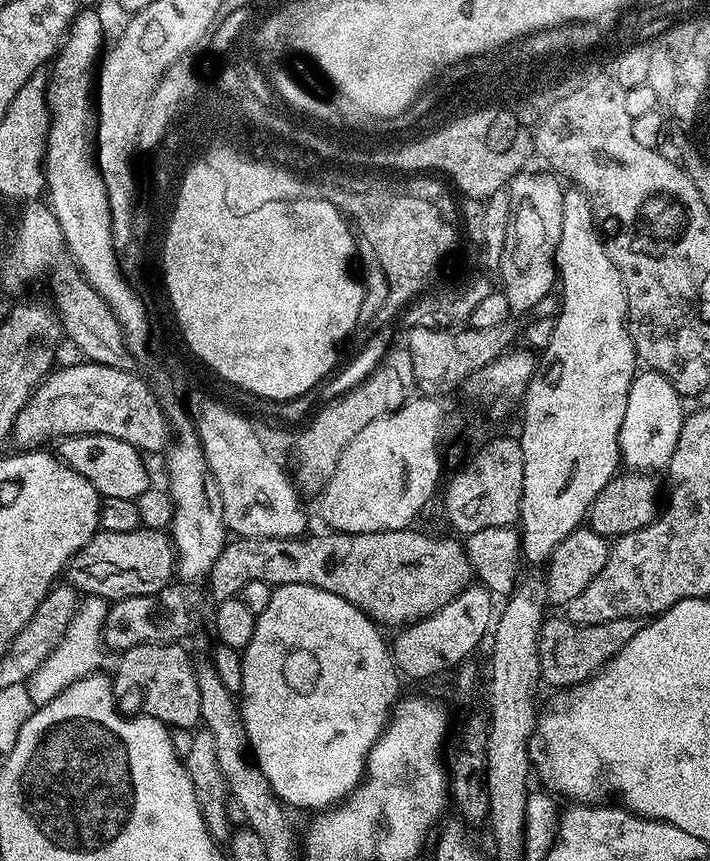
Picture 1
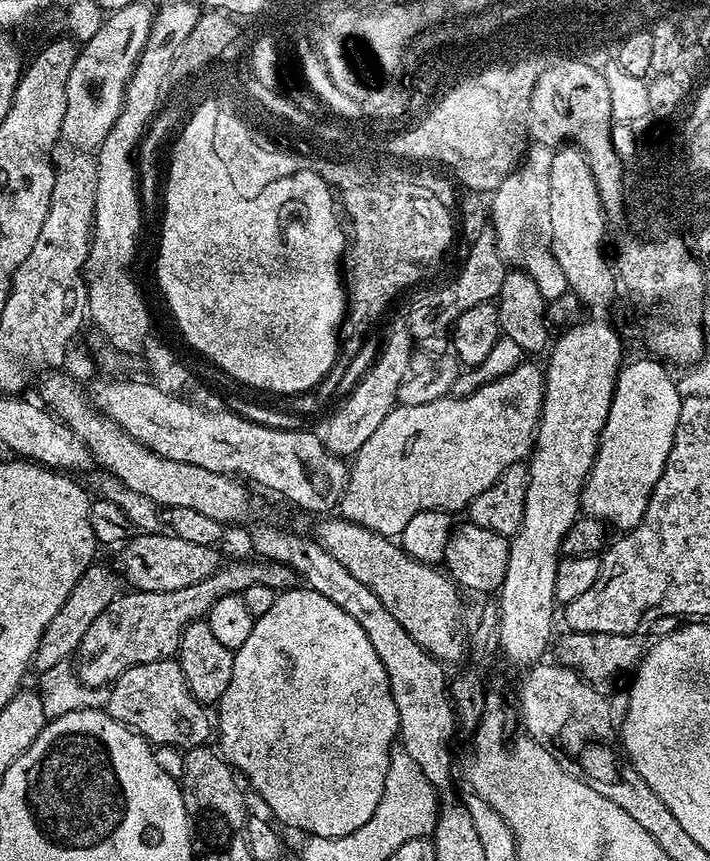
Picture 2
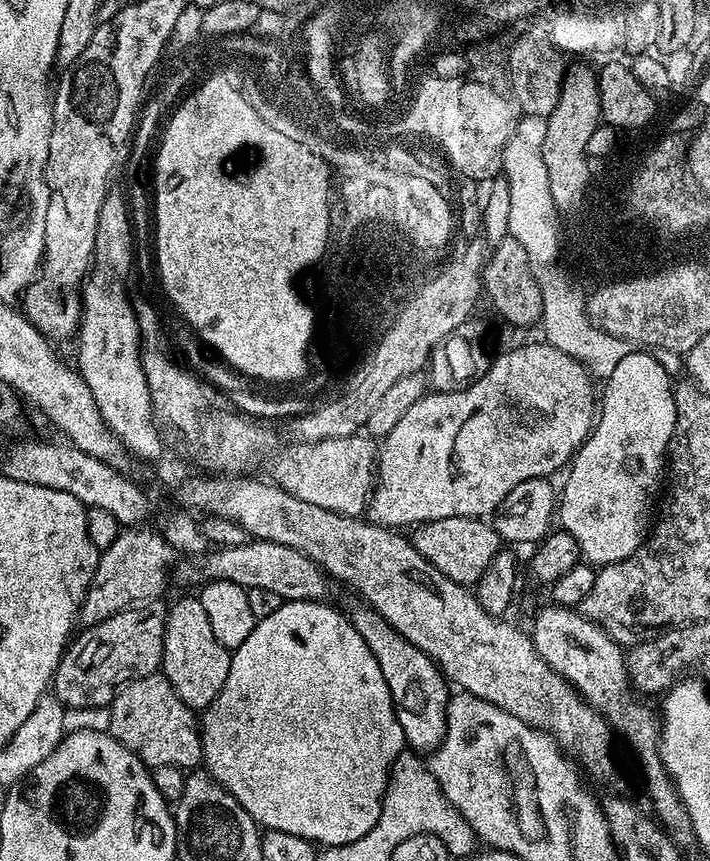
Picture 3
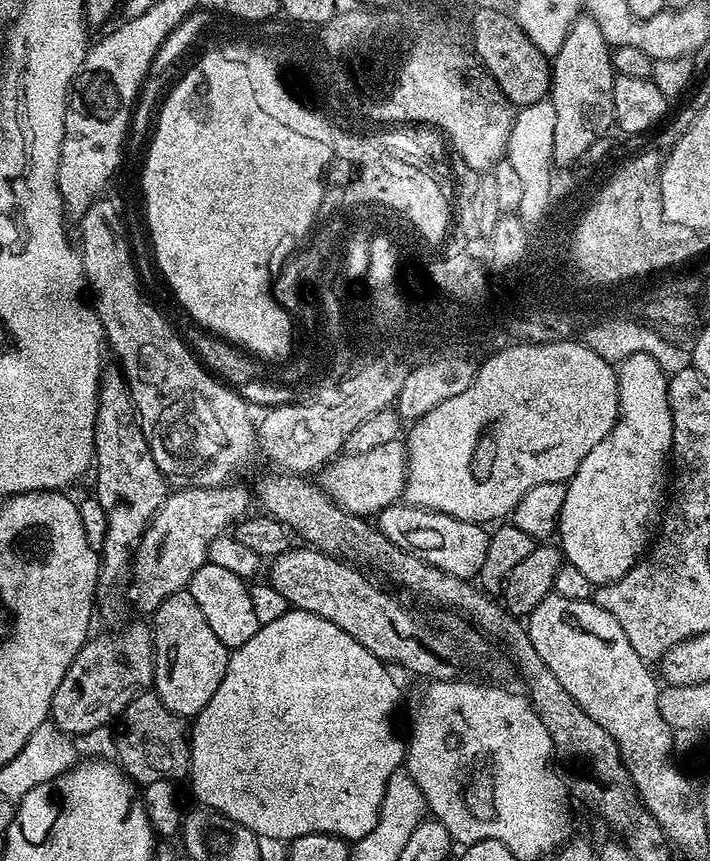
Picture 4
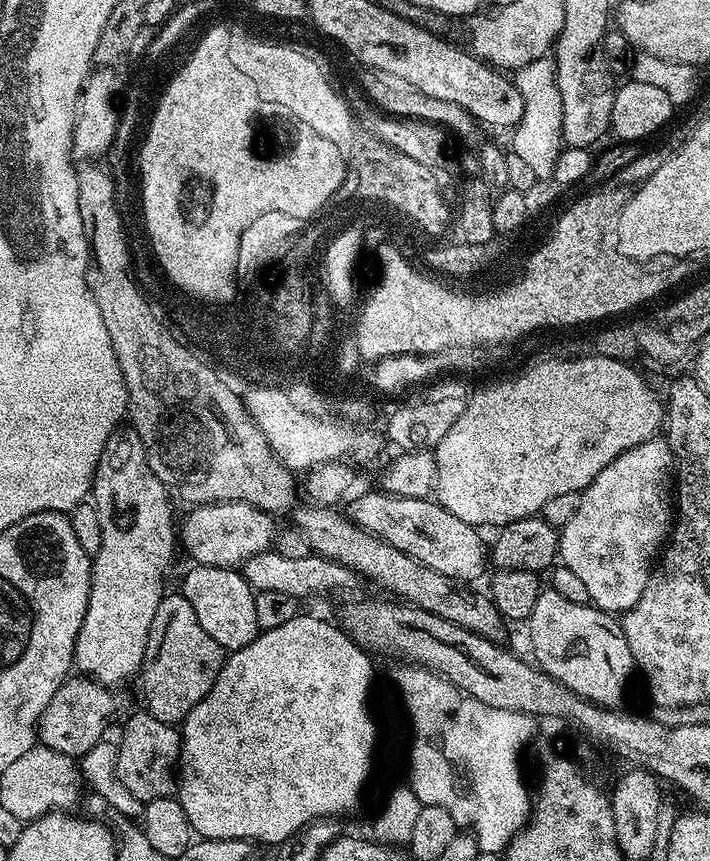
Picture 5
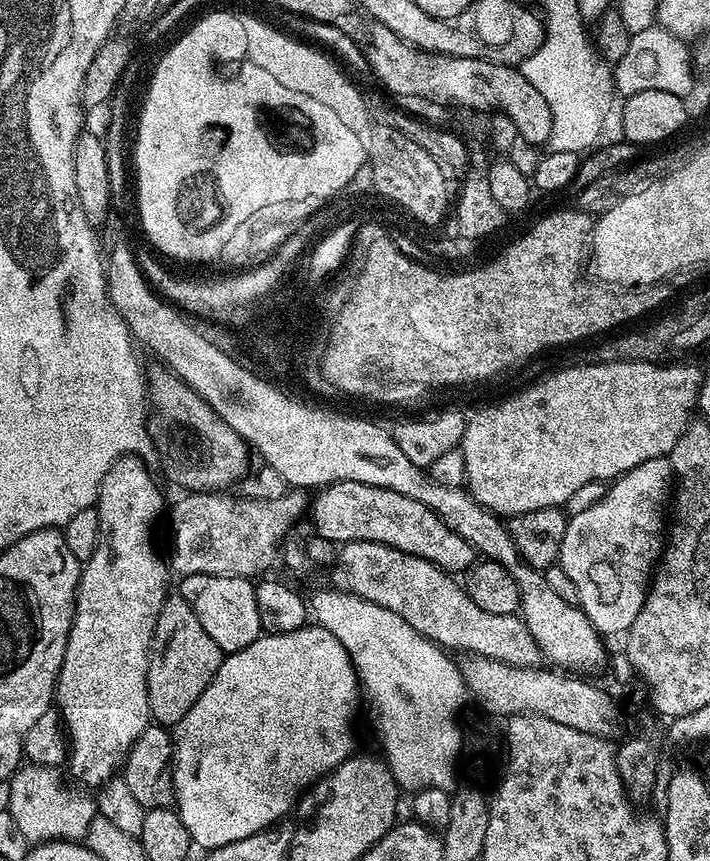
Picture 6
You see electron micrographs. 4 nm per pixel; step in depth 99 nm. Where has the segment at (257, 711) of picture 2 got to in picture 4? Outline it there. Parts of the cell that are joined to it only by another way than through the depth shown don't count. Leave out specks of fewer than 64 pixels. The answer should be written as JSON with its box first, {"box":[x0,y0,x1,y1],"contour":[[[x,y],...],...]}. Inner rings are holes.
{"box":[190,610,406,842],"contour":[[[289,610],[282,618],[274,618],[274,622],[261,624],[259,630],[241,648],[235,649],[228,657],[226,674],[222,678],[222,686],[214,690],[214,698],[206,702],[206,706],[196,715],[190,724],[190,743],[192,745],[192,763],[190,765],[190,781],[192,792],[205,808],[212,808],[226,818],[246,826],[257,836],[268,840],[284,840],[291,842],[302,835],[324,832],[338,836],[347,842],[360,841],[378,825],[379,810],[390,776],[405,763],[406,744],[396,737],[392,729],[392,715],[396,712],[396,703],[400,700],[400,688],[396,680],[388,672],[384,661],[380,660],[366,646],[354,642],[346,630],[334,626],[334,622],[326,622],[326,618],[318,618],[318,614],[310,614],[299,610]]]}

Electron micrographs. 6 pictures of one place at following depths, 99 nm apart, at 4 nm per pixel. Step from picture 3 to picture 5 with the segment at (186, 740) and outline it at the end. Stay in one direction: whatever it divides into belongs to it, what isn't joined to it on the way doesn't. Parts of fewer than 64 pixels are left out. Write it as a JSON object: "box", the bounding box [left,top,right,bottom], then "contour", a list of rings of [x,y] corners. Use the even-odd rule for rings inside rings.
{"box":[118,710,180,802],"contour":[[[147,710],[136,712],[124,724],[118,739],[118,778],[134,798],[147,802],[173,795],[178,788],[180,733],[173,725],[158,722]]]}

